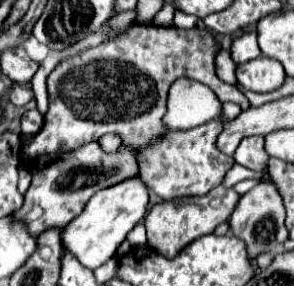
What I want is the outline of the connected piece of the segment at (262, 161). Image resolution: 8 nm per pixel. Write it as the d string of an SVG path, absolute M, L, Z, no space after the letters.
M246 137L234 151L234 161L252 171L264 173L264 179L270 183L272 177L268 173L268 155L264 151L264 137Z

